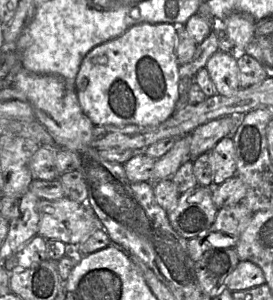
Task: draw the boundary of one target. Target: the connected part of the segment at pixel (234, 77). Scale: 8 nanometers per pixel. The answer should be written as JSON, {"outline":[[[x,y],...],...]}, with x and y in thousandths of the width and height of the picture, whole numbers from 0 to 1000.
{"outline":[[[791,170],[762,197],[751,227],[788,287],[791,313],[839,320],[879,293],[868,200],[839,177]]]}

